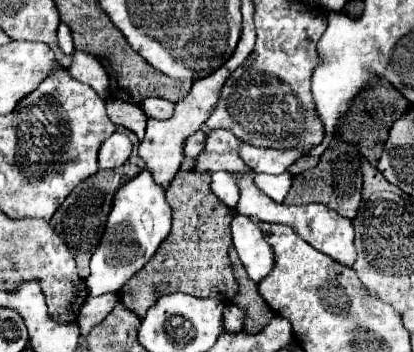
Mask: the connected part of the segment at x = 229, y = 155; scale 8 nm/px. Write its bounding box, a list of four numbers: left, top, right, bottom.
[195,129,251,173]

